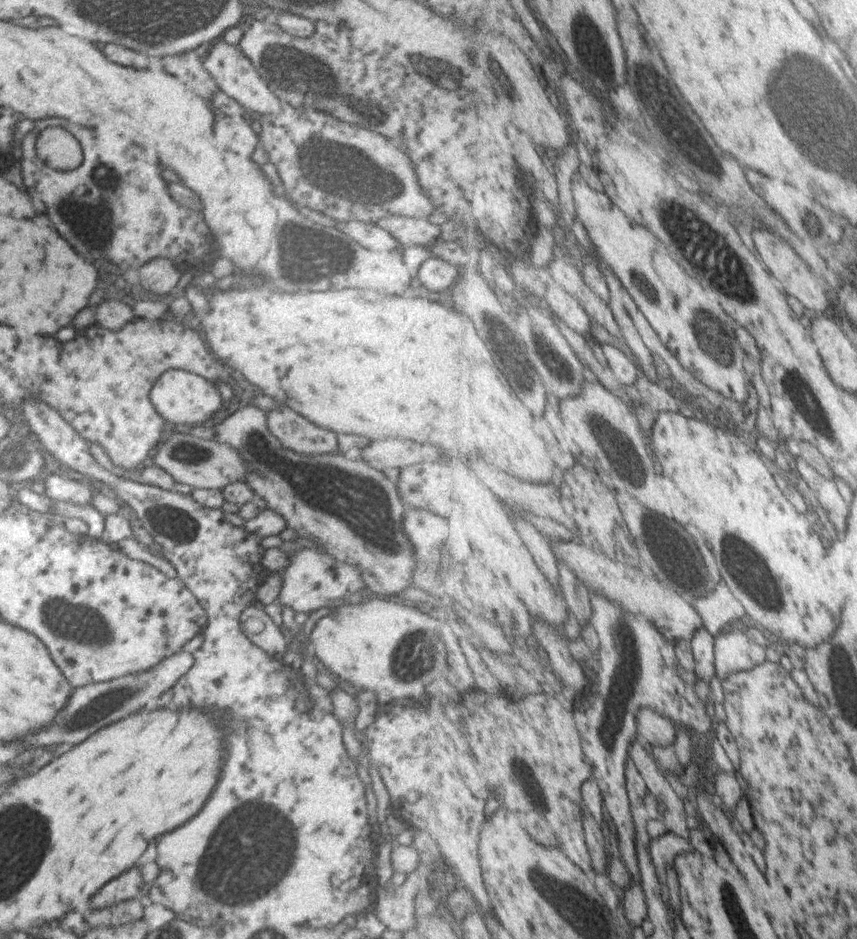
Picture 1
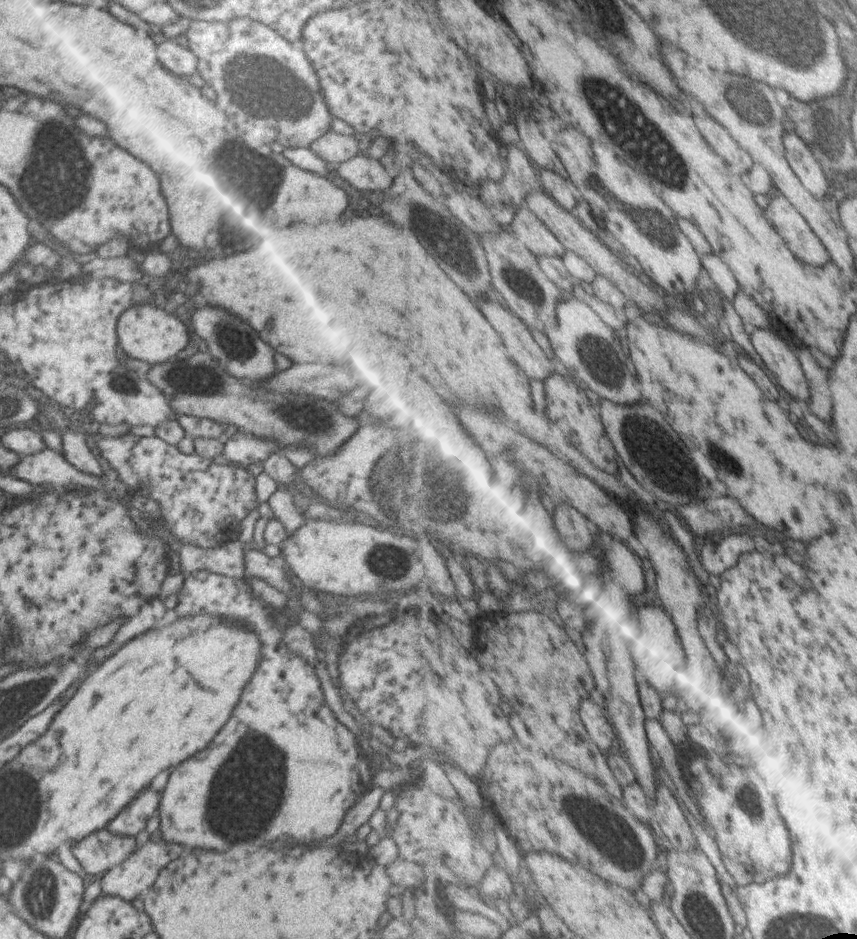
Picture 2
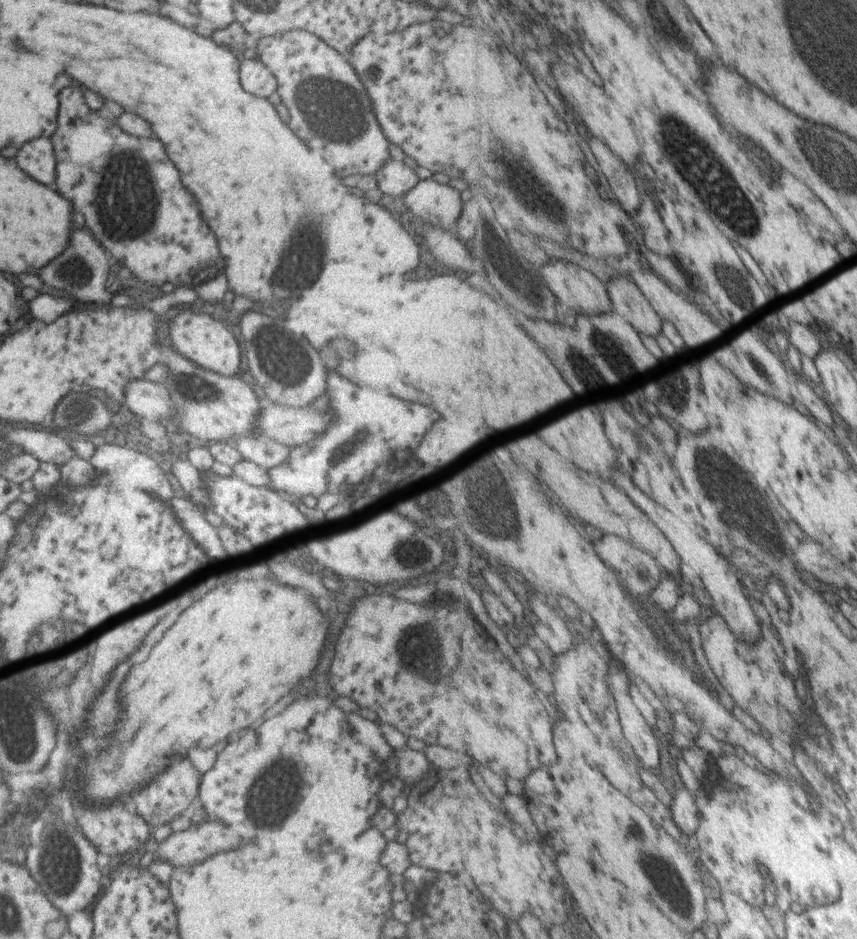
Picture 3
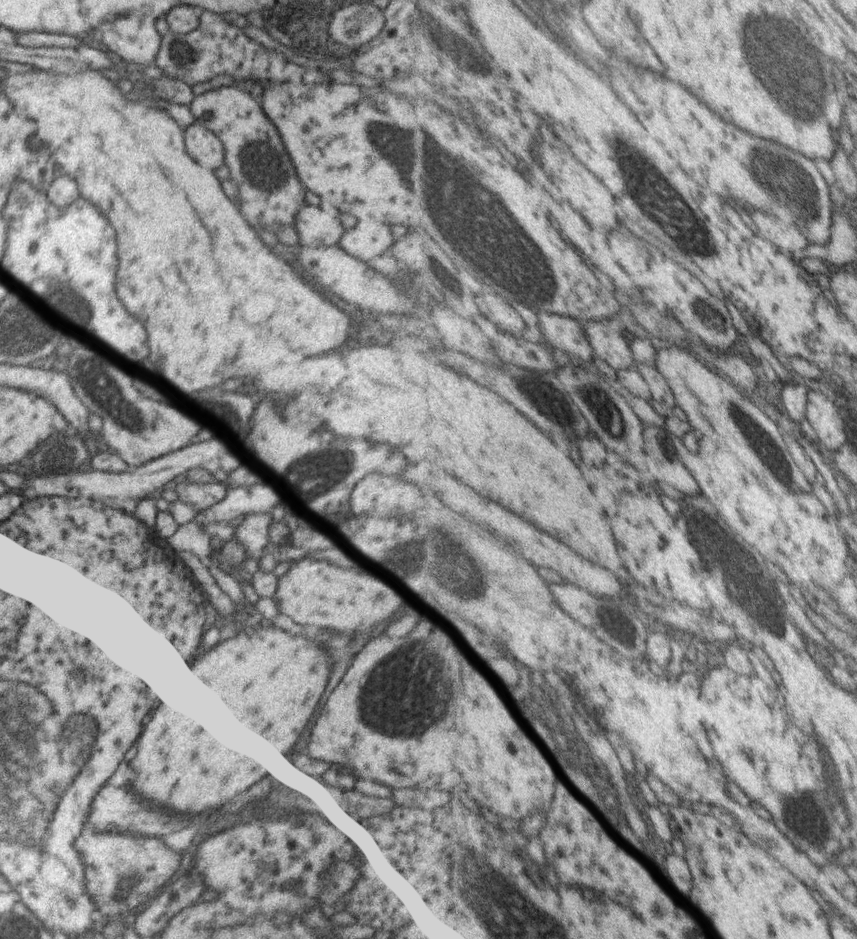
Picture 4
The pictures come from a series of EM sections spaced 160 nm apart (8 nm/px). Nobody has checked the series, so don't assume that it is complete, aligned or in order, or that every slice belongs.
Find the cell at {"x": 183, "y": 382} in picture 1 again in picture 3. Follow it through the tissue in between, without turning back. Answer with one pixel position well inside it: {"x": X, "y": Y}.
{"x": 203, "y": 341}

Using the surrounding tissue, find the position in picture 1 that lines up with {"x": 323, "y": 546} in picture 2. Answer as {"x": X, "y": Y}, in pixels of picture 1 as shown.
{"x": 344, "y": 617}

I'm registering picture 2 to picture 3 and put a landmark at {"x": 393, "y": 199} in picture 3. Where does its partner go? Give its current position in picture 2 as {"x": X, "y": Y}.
{"x": 320, "y": 163}

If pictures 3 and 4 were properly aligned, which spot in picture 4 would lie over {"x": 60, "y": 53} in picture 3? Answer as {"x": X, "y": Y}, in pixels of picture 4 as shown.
{"x": 9, "y": 120}

